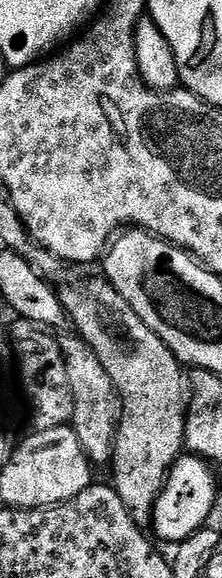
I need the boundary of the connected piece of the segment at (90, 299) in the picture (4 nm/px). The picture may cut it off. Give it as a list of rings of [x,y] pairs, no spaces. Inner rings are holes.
[[[97,276],[88,278],[85,282],[72,282],[69,286],[59,287],[60,303],[64,305],[64,311],[68,314],[68,321],[74,327],[75,333],[84,341],[102,360],[102,368],[106,368],[106,376],[116,389],[116,395],[120,398],[120,425],[116,431],[116,447],[112,450],[110,471],[112,470],[111,485],[122,496],[122,504],[126,504],[126,512],[142,528],[152,525],[152,513],[156,507],[156,501],[164,491],[164,481],[172,470],[172,465],[185,453],[184,433],[186,432],[186,374],[182,364],[166,348],[166,344],[122,300],[120,293],[109,284],[107,278]]]

